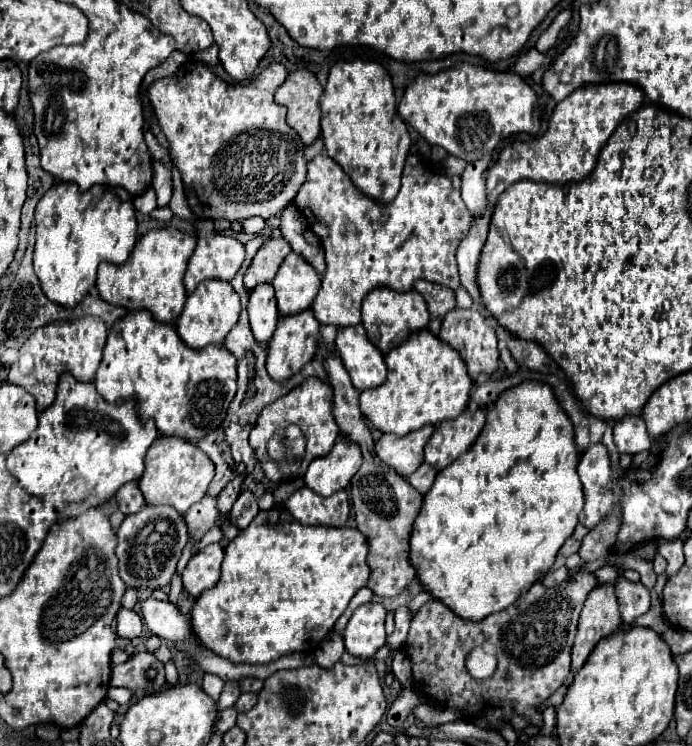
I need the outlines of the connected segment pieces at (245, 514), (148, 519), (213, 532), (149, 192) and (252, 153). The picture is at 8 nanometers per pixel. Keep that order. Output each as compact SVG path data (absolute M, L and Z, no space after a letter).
M244 491L236 499L236 503L230 511L230 523L236 525L238 529L244 529L258 515L258 511L260 509L258 509L258 503L256 503L256 497L250 491Z
M144 505L138 515L128 515L118 529L118 547L116 555L120 559L120 575L128 587L134 589L158 589L170 585L172 575L176 573L176 563L182 555L182 549L188 543L186 521L174 507Z
M214 525L202 539L200 539L200 543L198 543L198 549L204 549L204 547L208 547L210 543L216 543L216 541L220 541L222 539L222 531L220 531L220 525Z
M150 187L146 189L142 195L138 195L134 199L134 207L142 213L152 213L156 207L158 207L158 201L156 201L156 191Z
M190 61L184 63L178 73L150 85L148 95L154 105L156 119L170 143L174 165L182 175L188 205L198 217L224 217L240 221L258 215L268 221L272 215L278 215L284 207L288 207L300 191L306 181L306 147L302 139L298 139L298 133L286 123L286 107L278 105L272 97L286 77L288 71L282 63L270 63L254 81L246 85L228 85L206 65Z

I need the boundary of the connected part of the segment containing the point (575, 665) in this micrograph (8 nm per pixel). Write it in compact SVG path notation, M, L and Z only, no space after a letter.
M598 585L590 591L578 619L578 637L572 647L572 673L578 673L594 645L622 625L614 585Z

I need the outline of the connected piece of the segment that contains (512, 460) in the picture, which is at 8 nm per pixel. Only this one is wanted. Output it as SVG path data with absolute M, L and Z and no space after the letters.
M522 381L520 385L514 385L506 391L502 391L500 397L496 399L496 403L488 409L486 425L480 431L474 445L470 447L470 451L466 451L462 457L458 457L450 467L442 469L436 475L432 489L424 495L424 505L418 513L418 519L414 521L414 531L410 537L410 559L412 559L414 567L418 569L418 577L424 585L424 589L430 591L442 603L450 605L450 609L458 611L458 615L464 619L480 621L494 611L510 607L518 599L518 595L526 593L534 581L540 581L548 573L548 569L554 565L558 549L564 545L564 541L572 535L574 527L578 525L578 515L584 507L584 491L582 491L582 483L578 479L576 467L578 467L578 449L576 449L576 441L574 441L574 425L572 425L568 413L558 403L554 389L550 385L536 383L536 381Z

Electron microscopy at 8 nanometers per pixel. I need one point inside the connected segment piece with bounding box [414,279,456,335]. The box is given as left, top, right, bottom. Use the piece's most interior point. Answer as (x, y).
(440, 299)

